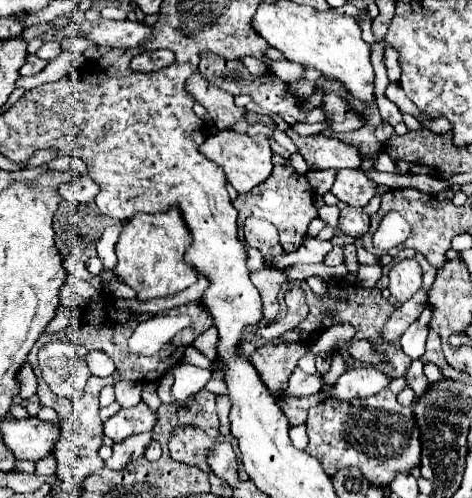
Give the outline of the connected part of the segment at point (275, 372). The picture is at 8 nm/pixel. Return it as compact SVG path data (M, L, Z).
M305 341L265 345L257 347L257 351L251 355L251 363L259 371L269 391L281 395L281 391L287 389L289 375L297 367L297 361L307 353L307 349L309 345Z

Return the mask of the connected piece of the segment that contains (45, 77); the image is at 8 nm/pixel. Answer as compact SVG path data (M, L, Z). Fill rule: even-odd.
M63 51L59 57L49 61L47 67L41 73L37 73L33 77L19 77L17 79L17 87L33 89L37 85L43 85L43 83L49 83L49 81L57 81L57 79L65 77L69 71L73 71L75 67L79 67L81 63L83 63L83 55L71 53L71 51Z

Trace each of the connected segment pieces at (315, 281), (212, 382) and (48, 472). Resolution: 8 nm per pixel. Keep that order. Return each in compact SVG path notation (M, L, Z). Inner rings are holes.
M309 277L309 279L307 279L307 285L311 287L311 291L315 293L317 299L321 299L321 297L327 293L327 283L325 283L321 277Z
M212 375L204 388L212 393L227 395L227 387L219 375Z
M51 453L51 455L47 455L45 459L37 461L35 465L37 465L37 467L35 467L35 475L45 475L45 477L51 477L51 475L55 475L55 467L57 467L57 461L55 461L53 453Z

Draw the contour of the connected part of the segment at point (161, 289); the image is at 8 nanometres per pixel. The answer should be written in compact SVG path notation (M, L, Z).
M177 207L159 215L135 215L125 223L123 233L119 235L119 241L115 245L117 265L113 273L121 283L135 289L137 299L141 301L173 297L197 281L195 271L183 261L183 253L189 245L191 235Z

